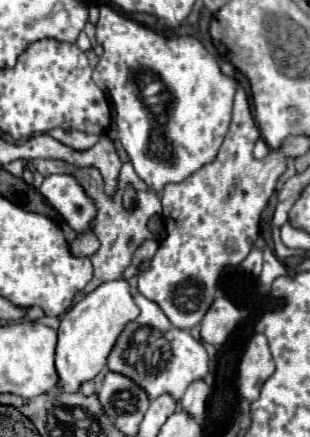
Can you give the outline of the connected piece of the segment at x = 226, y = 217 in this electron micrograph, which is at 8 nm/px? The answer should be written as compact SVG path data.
M238 85L230 131L218 151L216 161L204 165L200 171L196 171L192 177L188 177L182 183L166 185L162 191L164 221L170 223L170 217L172 217L176 225L166 227L168 237L164 239L164 243L160 243L160 249L152 257L150 269L138 275L138 291L144 297L148 297L150 301L158 303L160 309L166 313L166 317L180 329L192 329L194 325L198 325L202 321L208 307L212 305L212 295L216 291L214 287L216 287L216 281L218 281L222 269L226 265L238 265L250 253L250 249L258 237L260 215L280 179L280 173L270 173L270 169L262 169L262 163L258 159L254 159L253 150L258 139L260 139L260 131L251 115L246 93Z

